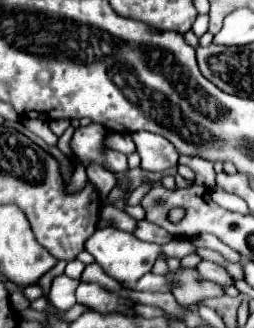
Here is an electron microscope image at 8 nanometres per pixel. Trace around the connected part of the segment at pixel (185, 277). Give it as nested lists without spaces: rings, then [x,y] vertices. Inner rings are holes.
[[[180,269],[178,273],[168,273],[168,277],[178,283],[172,293],[182,309],[190,309],[200,297],[218,297],[224,293],[220,285],[202,279],[196,269]]]

